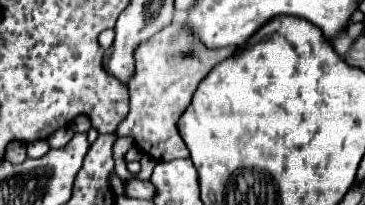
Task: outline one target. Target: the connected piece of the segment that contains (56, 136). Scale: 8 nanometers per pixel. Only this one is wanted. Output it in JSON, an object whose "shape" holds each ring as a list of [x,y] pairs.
{"shape":[[[64,127],[57,130],[48,138],[50,148],[56,149],[64,147],[73,136],[74,131],[70,127]]]}

